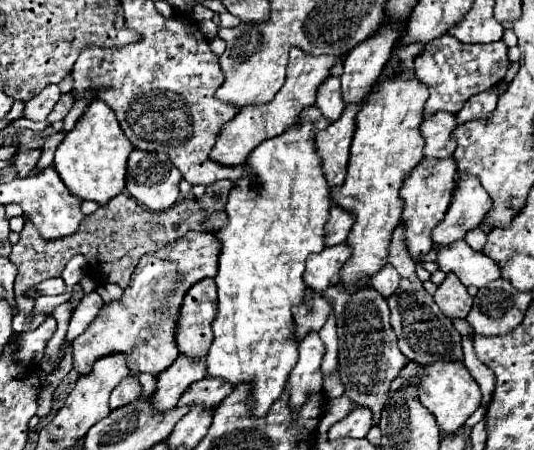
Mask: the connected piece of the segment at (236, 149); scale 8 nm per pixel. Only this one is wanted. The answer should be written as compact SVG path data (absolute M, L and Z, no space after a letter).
M291 49L291 57L289 57L289 65L287 65L287 79L285 85L279 89L279 93L273 97L273 101L263 103L261 107L247 107L245 111L239 111L235 115L235 119L231 119L229 123L225 123L225 127L221 127L221 135L217 135L217 143L211 151L211 159L225 163L225 167L235 167L245 163L247 155L265 139L277 137L281 135L289 125L293 125L299 117L299 113L305 107L315 105L315 93L317 87L331 75L331 67L339 61L339 57L333 55L307 55L301 49Z

